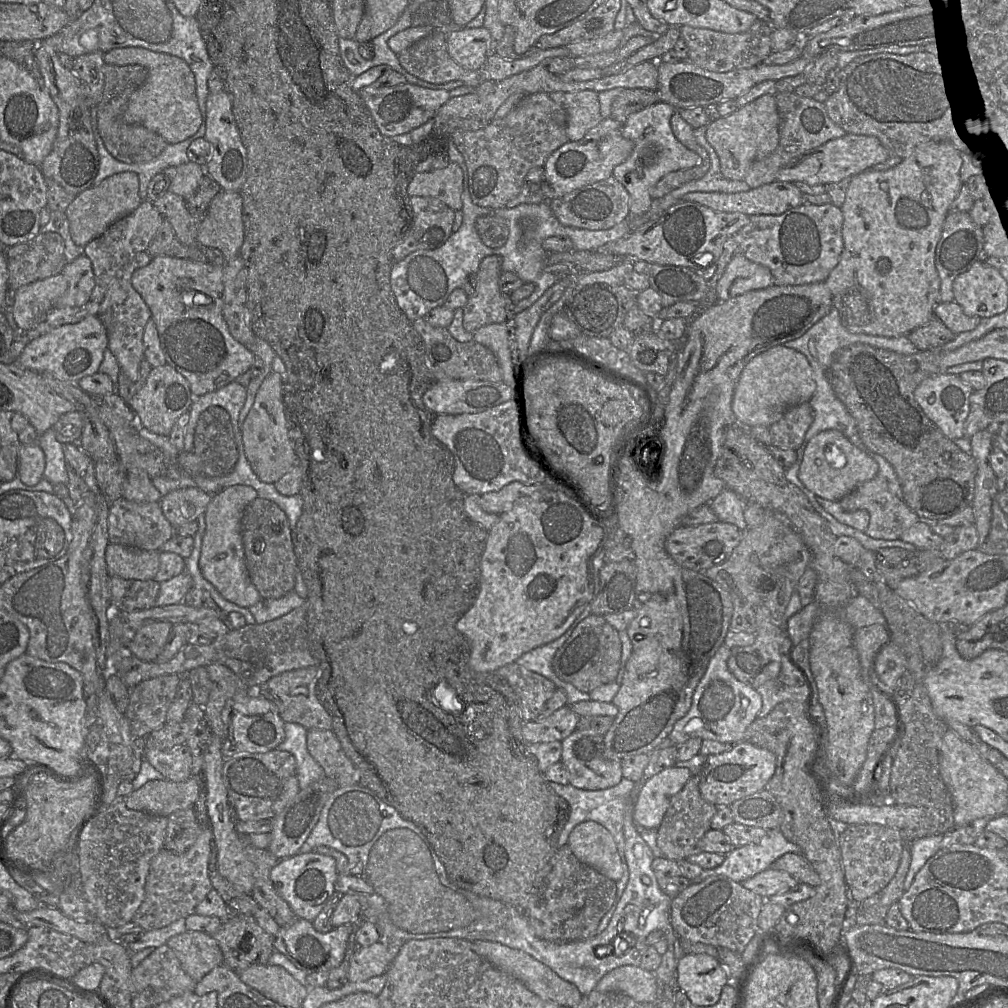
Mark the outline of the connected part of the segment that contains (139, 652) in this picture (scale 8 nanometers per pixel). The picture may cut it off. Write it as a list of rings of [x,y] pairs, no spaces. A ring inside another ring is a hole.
[[[154,621],[139,628],[127,644],[127,652],[146,662],[153,662],[162,651],[173,624]]]

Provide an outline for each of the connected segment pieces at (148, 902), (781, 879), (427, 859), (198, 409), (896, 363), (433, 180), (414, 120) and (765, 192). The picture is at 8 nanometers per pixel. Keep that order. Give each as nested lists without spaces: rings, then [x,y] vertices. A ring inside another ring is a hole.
[[[205,825],[195,843],[184,853],[177,854],[162,848],[150,861],[144,899],[132,921],[144,931],[150,931],[194,914],[197,905],[213,889],[208,870],[212,843],[212,829]]]
[[[770,867],[741,882],[741,885],[761,897],[770,897],[787,892],[798,883],[788,872]]]
[[[351,785],[351,786],[345,786],[345,787],[338,787],[331,794],[331,796],[325,803],[320,813],[318,822],[310,832],[309,836],[307,837],[306,841],[301,846],[297,854],[315,852],[315,848],[317,848],[318,846],[331,847],[346,856],[348,860],[348,865],[346,869],[343,871],[343,873],[338,875],[338,878],[335,883],[335,890],[341,892],[342,894],[355,895],[361,904],[361,917],[364,920],[374,922],[377,925],[377,927],[381,930],[385,938],[396,938],[402,941],[425,940],[425,939],[431,939],[431,938],[459,938],[459,939],[468,940],[469,942],[474,942],[476,940],[498,942],[510,948],[524,951],[530,956],[532,956],[534,959],[545,964],[552,971],[554,971],[560,978],[574,984],[582,996],[590,993],[595,988],[599,980],[609,971],[617,967],[626,966],[626,965],[640,966],[641,951],[637,951],[637,950],[634,952],[634,956],[632,956],[631,958],[604,961],[604,957],[606,957],[609,954],[609,952],[607,952],[609,950],[609,947],[614,942],[615,937],[618,935],[618,928],[616,927],[617,921],[611,921],[611,926],[607,932],[603,931],[601,934],[595,935],[594,937],[591,937],[586,940],[572,941],[572,942],[551,942],[551,941],[538,938],[532,932],[525,915],[515,907],[491,898],[476,895],[472,892],[461,889],[458,886],[452,884],[447,877],[444,865],[442,864],[442,862],[434,852],[431,844],[429,843],[429,841],[427,840],[427,837],[421,831],[421,829],[418,826],[416,826],[413,822],[402,817],[393,807],[384,803],[373,791],[363,786]]]
[[[233,381],[226,386],[194,397],[189,409],[189,420],[184,431],[184,450],[191,452],[195,445],[196,427],[201,413],[210,406],[220,406],[230,416],[232,429],[239,445],[243,446],[241,427],[238,424],[239,413],[247,397],[247,388]]]
[[[852,344],[835,351],[828,370],[832,389],[855,419],[860,439],[871,452],[883,457],[893,467],[902,488],[904,502],[920,520],[929,525],[937,524],[963,508],[972,506],[977,474],[973,456],[945,436],[915,401],[916,387],[928,377],[941,373],[944,372],[941,368],[940,348],[900,354],[865,344]]]
[[[454,162],[442,169],[416,173],[409,183],[408,196],[432,197],[454,211],[462,209],[463,172]]]
[[[387,65],[375,66],[354,77],[352,88],[359,93],[377,128],[385,136],[392,137],[411,132],[429,119],[433,119],[437,111],[451,98],[448,90],[430,89],[408,82],[396,86],[382,86],[377,80],[381,76],[387,76],[383,72],[383,67]]]
[[[775,180],[745,192],[690,192],[681,200],[719,212],[739,212],[747,216],[781,215],[802,205],[802,194],[792,182]]]

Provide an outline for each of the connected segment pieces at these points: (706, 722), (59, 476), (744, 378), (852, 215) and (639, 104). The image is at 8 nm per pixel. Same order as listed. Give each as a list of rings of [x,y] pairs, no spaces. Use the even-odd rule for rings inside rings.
[[[722,645],[709,661],[707,670],[697,685],[688,713],[678,720],[669,738],[679,747],[691,738],[713,740],[726,744],[742,742],[749,725],[758,718],[762,698],[757,690],[735,678],[728,668],[731,650]]]
[[[53,428],[39,435],[37,443],[45,455],[43,477],[52,484],[67,484],[68,473],[65,465],[63,444],[56,439]]]
[[[777,345],[745,365],[734,389],[732,411],[736,422],[746,428],[770,425],[789,408],[808,402],[815,390],[816,382],[807,357],[795,349]]]
[[[954,140],[928,141],[917,145],[912,153],[896,166],[885,171],[863,171],[852,176],[841,211],[843,214],[843,251],[836,267],[831,271],[825,284],[832,294],[833,306],[838,310],[841,322],[851,333],[882,337],[907,336],[913,330],[927,324],[934,317],[934,308],[939,303],[940,277],[935,265],[936,246],[941,238],[945,218],[952,202],[958,196],[962,180],[960,170],[963,164],[963,150]]]
[[[642,88],[624,89],[612,102],[611,117],[624,125],[629,115],[659,101],[655,90]]]

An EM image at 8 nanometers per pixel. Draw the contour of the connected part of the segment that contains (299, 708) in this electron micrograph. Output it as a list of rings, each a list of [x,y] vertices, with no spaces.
[[[319,665],[282,672],[261,684],[257,688],[257,694],[273,702],[286,723],[297,723],[307,730],[332,730],[332,717],[317,697],[320,672]]]

